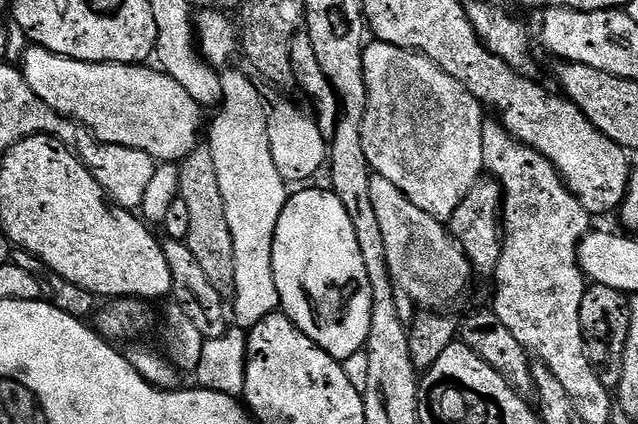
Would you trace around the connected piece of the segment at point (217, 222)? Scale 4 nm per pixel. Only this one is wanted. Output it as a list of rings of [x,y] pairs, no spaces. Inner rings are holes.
[[[206,145],[195,148],[179,164],[179,198],[186,209],[188,223],[185,245],[200,262],[209,282],[223,300],[231,300],[236,292],[236,262],[233,259],[233,235],[226,219],[225,201],[218,184],[213,154]]]

